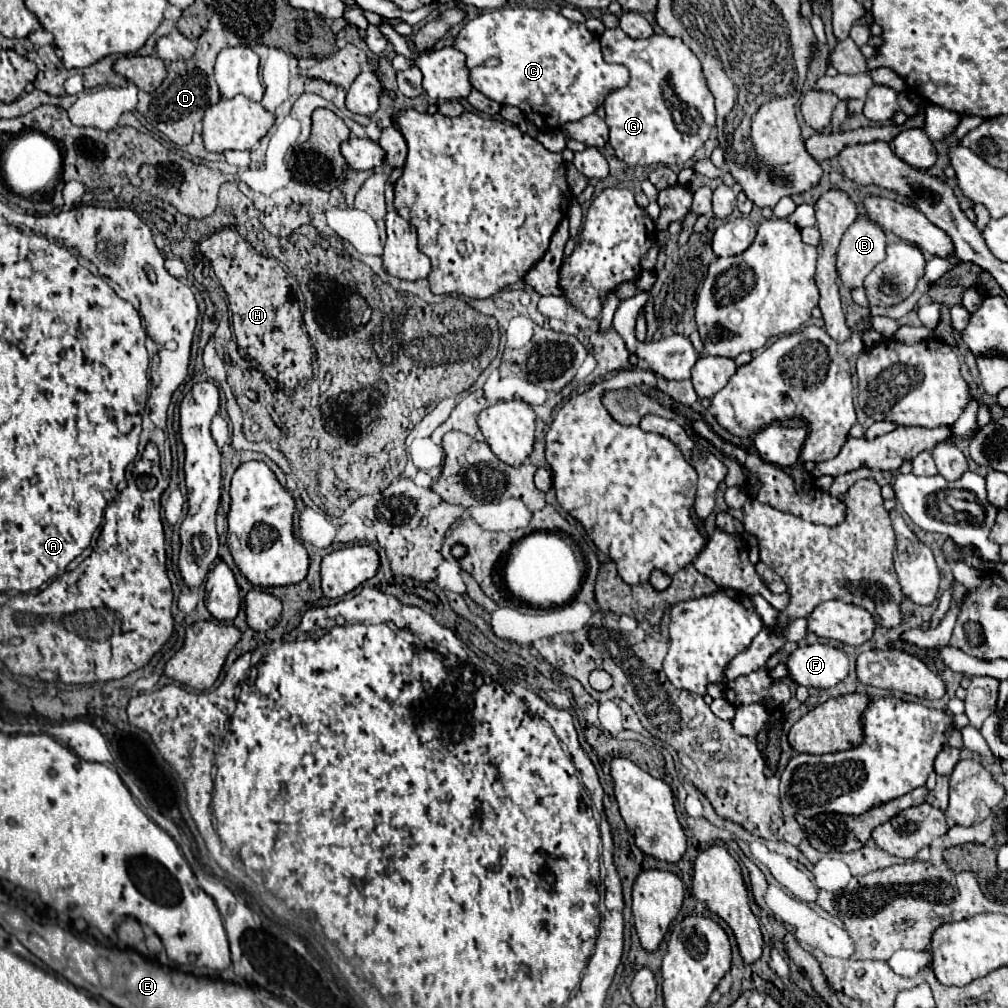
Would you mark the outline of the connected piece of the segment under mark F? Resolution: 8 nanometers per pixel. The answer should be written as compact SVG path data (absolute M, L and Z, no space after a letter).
M813 643L803 645L795 653L791 653L787 667L789 677L797 685L833 687L847 677L849 661L841 649L823 643Z

